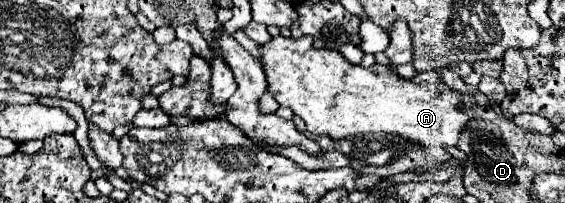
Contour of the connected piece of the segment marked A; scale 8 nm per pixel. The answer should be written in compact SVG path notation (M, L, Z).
M272 37L270 43L260 45L260 63L266 73L268 91L280 103L280 107L290 107L298 117L304 119L308 131L312 135L328 135L332 139L346 139L382 131L382 133L396 133L406 139L414 139L422 147L444 149L446 145L458 145L458 135L462 125L470 121L466 111L456 109L458 105L458 91L452 91L444 83L412 83L396 77L390 67L374 63L372 67L364 69L362 65L348 63L336 49L316 49L310 37Z

